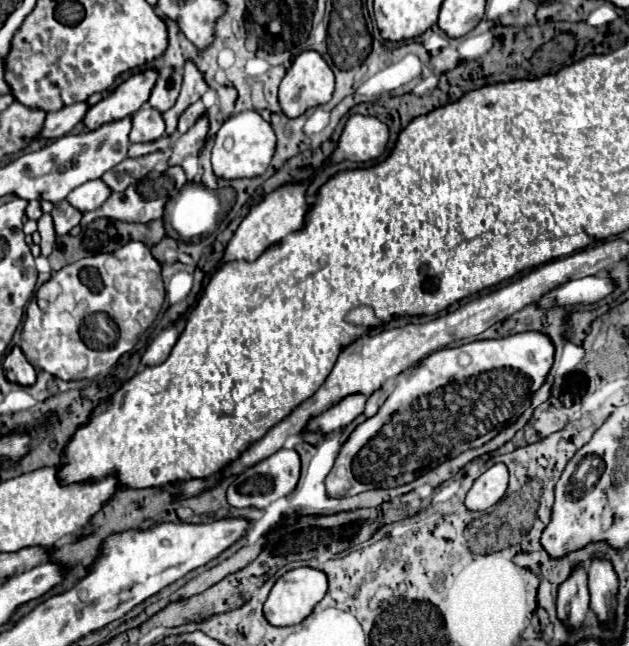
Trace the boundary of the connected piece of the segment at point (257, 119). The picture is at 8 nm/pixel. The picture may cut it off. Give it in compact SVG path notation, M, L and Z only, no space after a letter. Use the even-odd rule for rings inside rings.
M247 110L231 116L223 122L215 134L215 146L211 152L211 164L217 178L235 180L235 178L255 178L263 176L271 158L275 154L275 132L269 122L261 118L259 112Z

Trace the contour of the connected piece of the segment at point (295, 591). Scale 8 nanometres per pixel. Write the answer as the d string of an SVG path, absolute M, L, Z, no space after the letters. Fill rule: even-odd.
M297 568L297 570L291 570L287 574L283 574L275 586L271 588L267 600L265 600L265 606L263 606L263 614L265 614L265 620L271 624L271 626L295 626L299 622L303 622L315 608L315 604L325 596L327 592L327 576L315 568Z

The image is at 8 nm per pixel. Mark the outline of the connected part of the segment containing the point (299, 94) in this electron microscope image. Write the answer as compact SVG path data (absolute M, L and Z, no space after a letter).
M305 50L295 58L295 62L287 70L285 78L281 80L279 106L287 118L297 118L297 116L305 114L309 108L329 102L331 94L333 94L333 84L335 84L335 76L333 76L331 68L327 66L327 62L321 58L321 54L317 54L313 50Z

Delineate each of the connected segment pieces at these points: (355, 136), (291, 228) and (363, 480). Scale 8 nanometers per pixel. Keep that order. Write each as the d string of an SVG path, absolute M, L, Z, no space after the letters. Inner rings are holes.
M355 114L347 120L333 162L371 162L379 160L389 144L389 128L375 116Z
M285 184L281 188L277 188L275 192L267 194L255 208L251 208L251 212L243 218L243 222L239 224L237 232L233 234L231 242L227 244L223 262L231 262L231 260L247 260L253 262L257 260L271 244L279 244L283 240L287 240L289 234L297 232L303 228L305 224L305 216L309 212L309 202L305 198L307 186L301 184Z
M529 330L499 340L475 340L457 348L443 348L429 354L417 366L399 376L395 390L389 394L379 412L359 424L343 444L333 470L325 478L327 496L345 498L375 488L397 488L437 468L445 460L463 454L469 448L479 448L493 440L509 424L531 406L531 396L537 392L553 366L555 346L543 332ZM367 448L367 458L357 458Z

